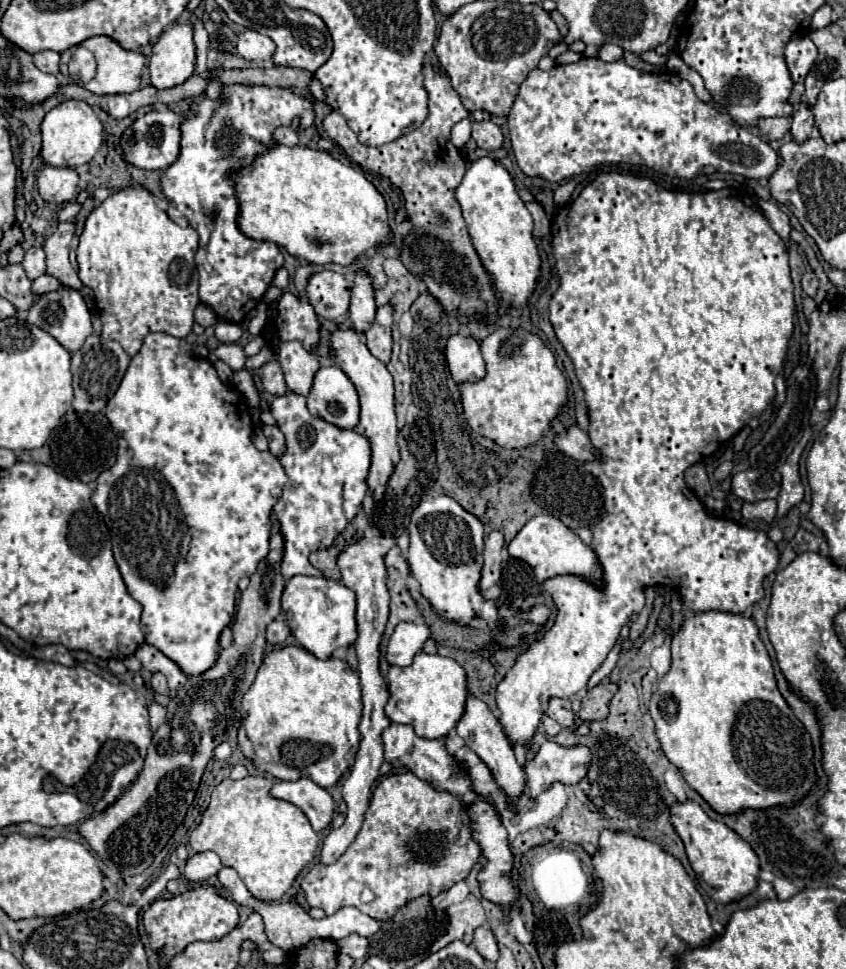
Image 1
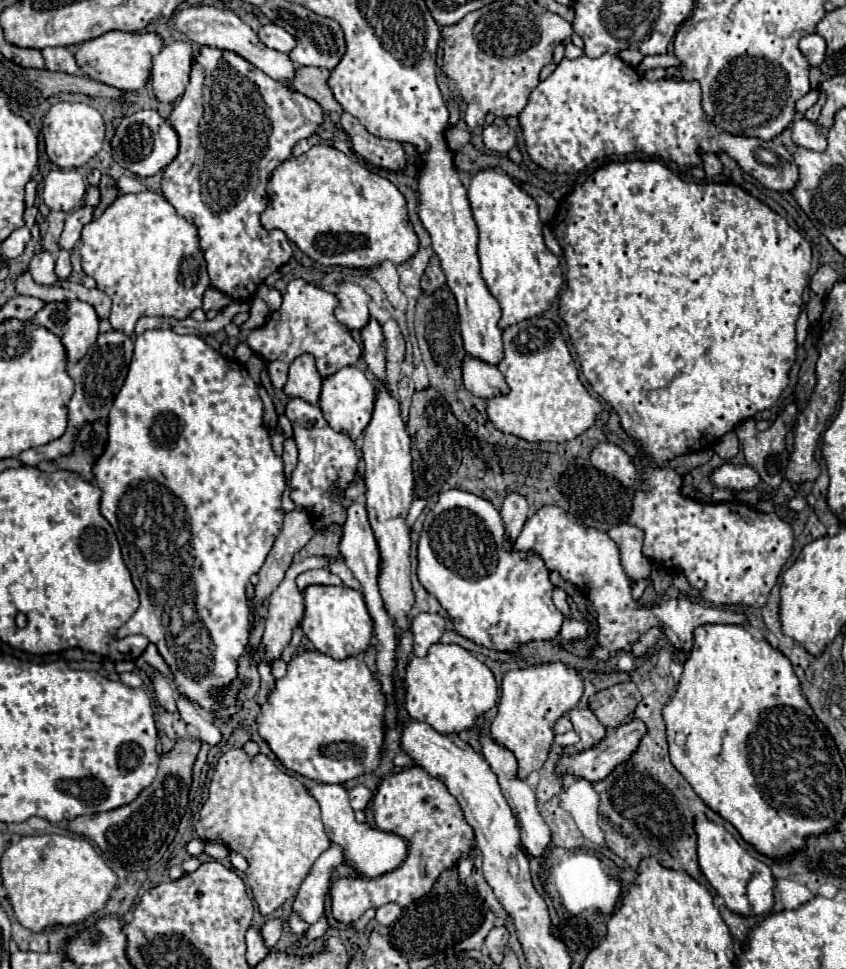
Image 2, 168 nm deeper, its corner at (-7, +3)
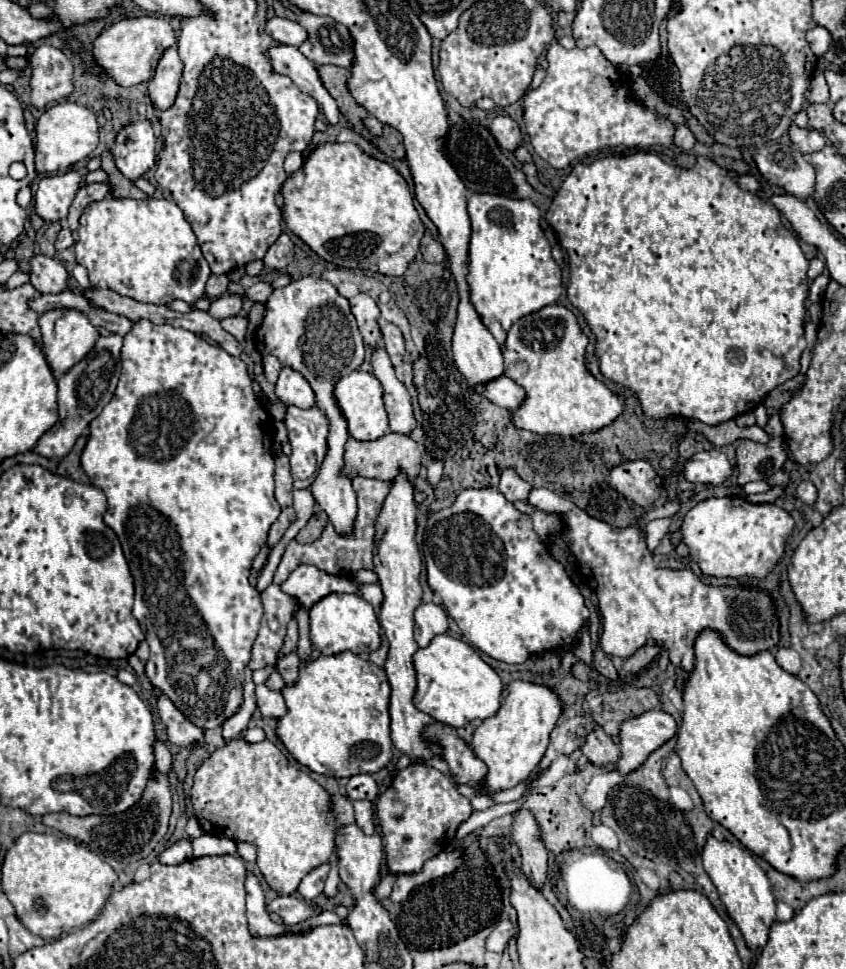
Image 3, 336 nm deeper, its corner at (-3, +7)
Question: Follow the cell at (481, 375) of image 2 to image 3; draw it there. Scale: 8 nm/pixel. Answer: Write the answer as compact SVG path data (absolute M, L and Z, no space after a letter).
M500 376L482 386L482 396L502 408L516 410L518 406L522 406L522 398L526 398L526 392L514 380Z

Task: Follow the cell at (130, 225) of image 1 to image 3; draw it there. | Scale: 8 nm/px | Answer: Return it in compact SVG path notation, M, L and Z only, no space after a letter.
M108 196L104 200L90 202L90 206L86 206L80 218L78 242L74 244L74 248L76 248L76 262L88 270L92 288L110 288L120 296L128 296L138 302L168 304L180 298L192 304L194 300L204 296L206 280L212 274L182 210L164 198L132 200L132 198Z

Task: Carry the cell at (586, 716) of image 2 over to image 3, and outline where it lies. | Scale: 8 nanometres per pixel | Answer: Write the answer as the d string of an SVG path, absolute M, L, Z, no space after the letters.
M596 726L594 732L588 734L588 738L582 746L582 754L590 760L590 764L600 766L600 768L614 766L620 758L618 744L600 726Z

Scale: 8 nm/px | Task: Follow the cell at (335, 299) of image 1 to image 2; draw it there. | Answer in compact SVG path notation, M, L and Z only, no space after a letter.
M340 282L336 298L338 298L338 306L334 310L336 320L350 330L360 330L370 318L368 294L354 282Z

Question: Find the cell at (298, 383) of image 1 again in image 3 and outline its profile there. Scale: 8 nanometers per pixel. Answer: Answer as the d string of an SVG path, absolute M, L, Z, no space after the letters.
M282 368L280 378L276 382L276 396L280 402L286 406L298 406L298 408L312 408L316 404L316 396L306 382L306 378L292 370L292 368Z

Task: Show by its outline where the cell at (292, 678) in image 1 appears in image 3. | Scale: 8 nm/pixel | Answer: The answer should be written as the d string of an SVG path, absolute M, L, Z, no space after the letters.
M342 652L336 656L320 656L300 668L300 678L294 686L282 688L288 712L278 720L278 736L288 748L288 752L310 770L334 776L350 778L362 772L382 770L392 760L392 740L390 740L390 684L384 668L370 660L364 660L352 652Z

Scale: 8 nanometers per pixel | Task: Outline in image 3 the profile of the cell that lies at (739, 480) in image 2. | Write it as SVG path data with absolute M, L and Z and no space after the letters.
M720 450L696 452L682 466L682 476L692 484L720 484L732 474L726 454Z

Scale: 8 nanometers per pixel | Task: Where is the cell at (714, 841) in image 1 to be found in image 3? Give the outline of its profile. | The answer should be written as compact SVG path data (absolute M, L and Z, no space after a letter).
M708 836L706 848L702 852L702 862L704 870L710 874L714 886L718 888L718 894L726 904L730 918L740 928L746 946L750 950L760 950L766 944L770 926L776 922L776 900L768 876L746 850L736 848L728 842L718 842L714 836Z

